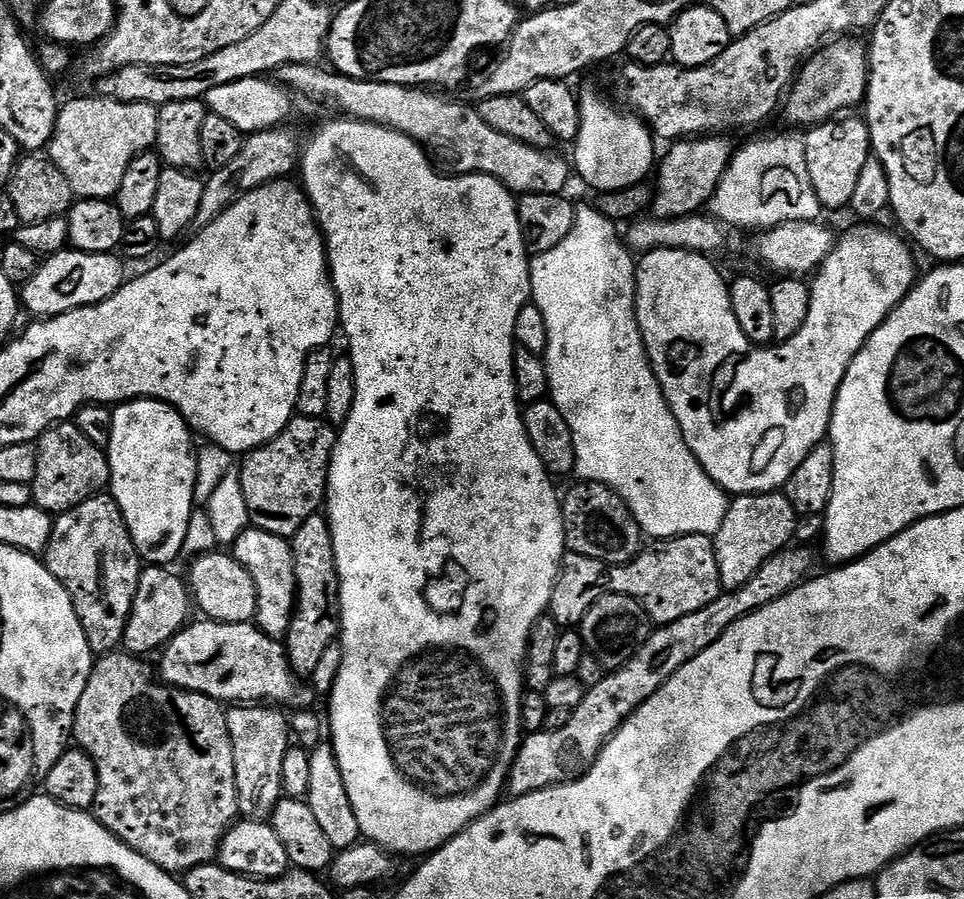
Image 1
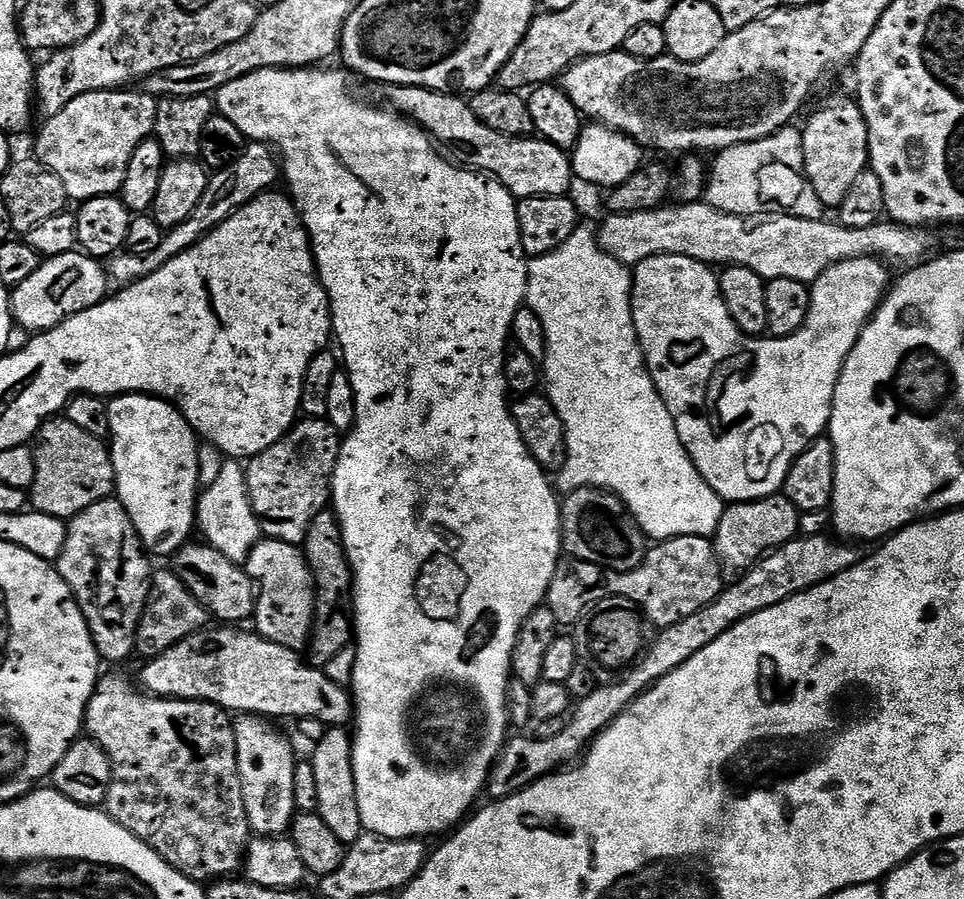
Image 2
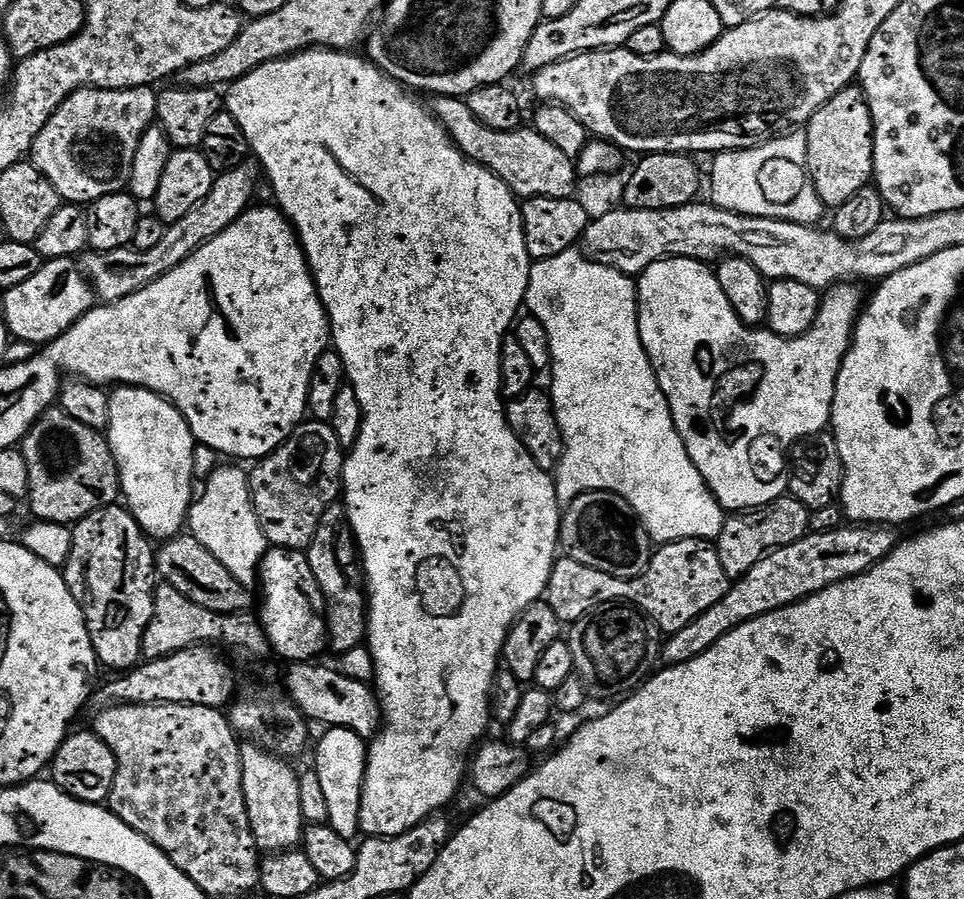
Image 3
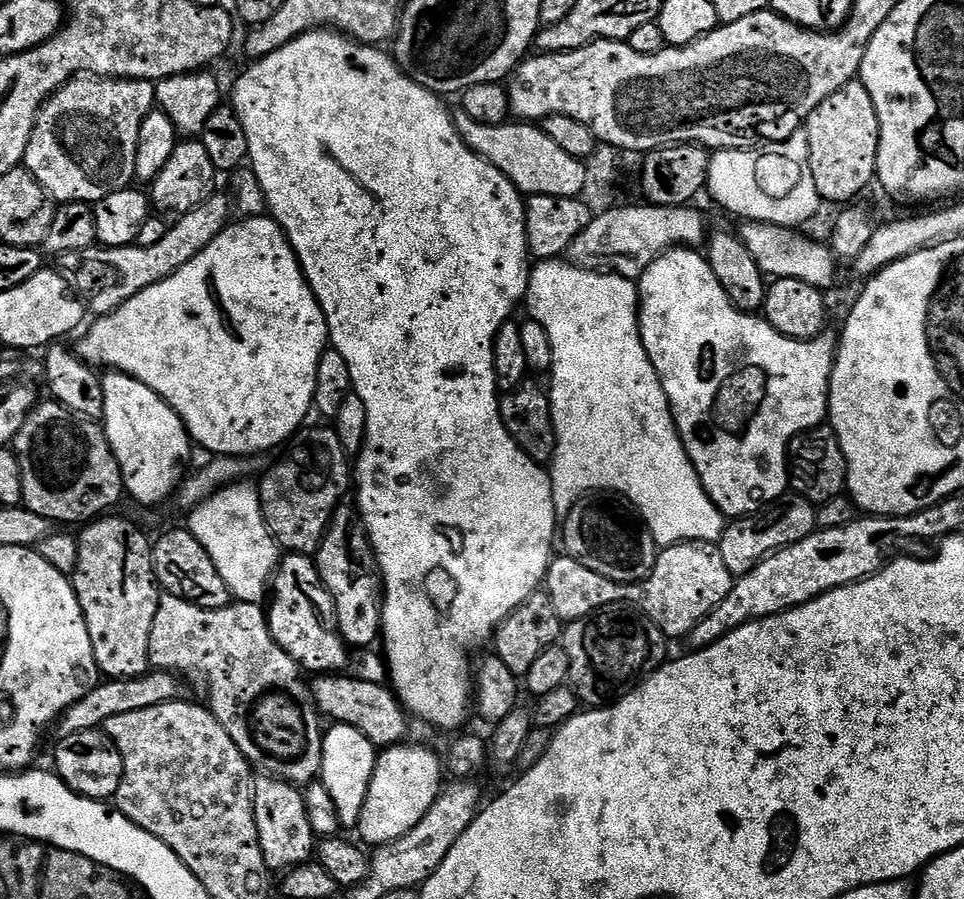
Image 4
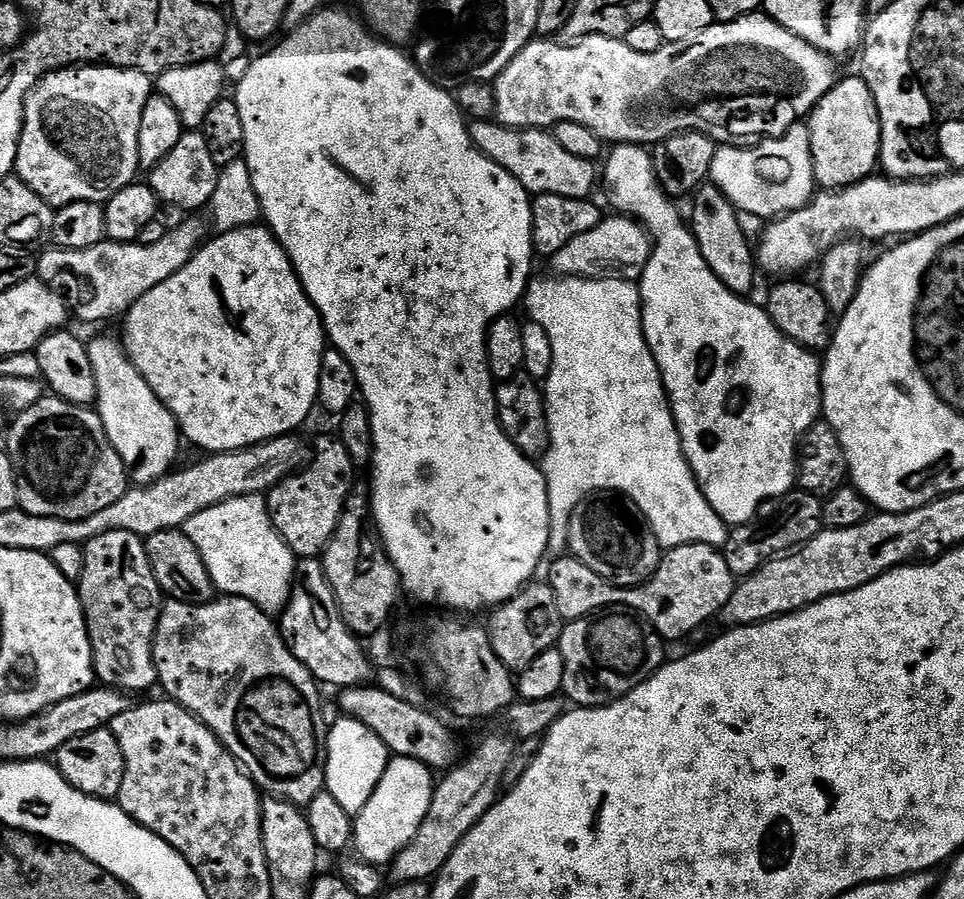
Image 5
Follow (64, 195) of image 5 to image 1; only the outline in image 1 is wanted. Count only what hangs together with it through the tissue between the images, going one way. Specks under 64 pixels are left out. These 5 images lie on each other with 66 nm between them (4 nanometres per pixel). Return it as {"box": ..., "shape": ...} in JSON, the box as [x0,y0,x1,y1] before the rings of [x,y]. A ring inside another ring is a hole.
{"box":[46,96,160,200],"shape":[[[84,96],[81,100],[72,100],[56,113],[56,129],[46,149],[49,160],[66,174],[73,193],[86,200],[106,200],[115,197],[118,186],[122,186],[122,177],[126,166],[134,162],[136,156],[149,151],[158,138],[158,118],[160,108],[154,104],[130,102],[127,98],[120,100],[103,100],[100,96]]]}

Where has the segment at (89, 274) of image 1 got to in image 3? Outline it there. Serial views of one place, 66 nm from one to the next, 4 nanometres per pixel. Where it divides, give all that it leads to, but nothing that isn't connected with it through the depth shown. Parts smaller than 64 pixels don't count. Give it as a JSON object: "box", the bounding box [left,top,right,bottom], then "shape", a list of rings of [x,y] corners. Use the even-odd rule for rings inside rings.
{"box":[2,259,98,346],"shape":[[[75,259],[47,261],[40,267],[38,274],[34,274],[34,278],[22,282],[22,286],[7,289],[3,296],[4,312],[2,312],[2,319],[6,322],[9,333],[15,339],[17,336],[22,343],[36,344],[35,346],[43,346],[58,339],[66,329],[74,326],[74,322],[83,318],[98,300],[96,293],[92,290],[92,285],[88,283],[88,277],[78,267]]]}

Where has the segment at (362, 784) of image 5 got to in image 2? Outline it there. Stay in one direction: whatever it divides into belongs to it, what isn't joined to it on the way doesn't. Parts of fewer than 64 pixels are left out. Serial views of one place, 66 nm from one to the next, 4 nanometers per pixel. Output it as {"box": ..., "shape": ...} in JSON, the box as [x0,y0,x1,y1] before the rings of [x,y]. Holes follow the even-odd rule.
{"box":[310,726,364,846],"shape":[[[332,726],[316,744],[310,756],[314,766],[314,783],[318,785],[318,806],[316,812],[330,826],[334,838],[346,846],[352,844],[364,832],[364,823],[358,814],[358,798],[354,786],[354,768],[352,766],[352,736],[344,733],[340,726]]]}

